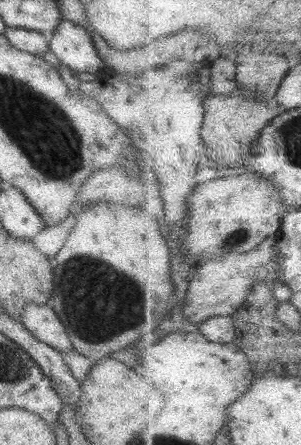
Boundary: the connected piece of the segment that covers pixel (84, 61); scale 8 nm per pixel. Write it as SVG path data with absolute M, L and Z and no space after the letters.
M61 19L58 25L54 27L54 31L47 36L47 41L49 51L57 57L62 66L66 66L68 69L80 73L85 71L96 75L99 69L105 67L102 58L100 58L93 45L88 31L84 27L72 23L72 21Z

